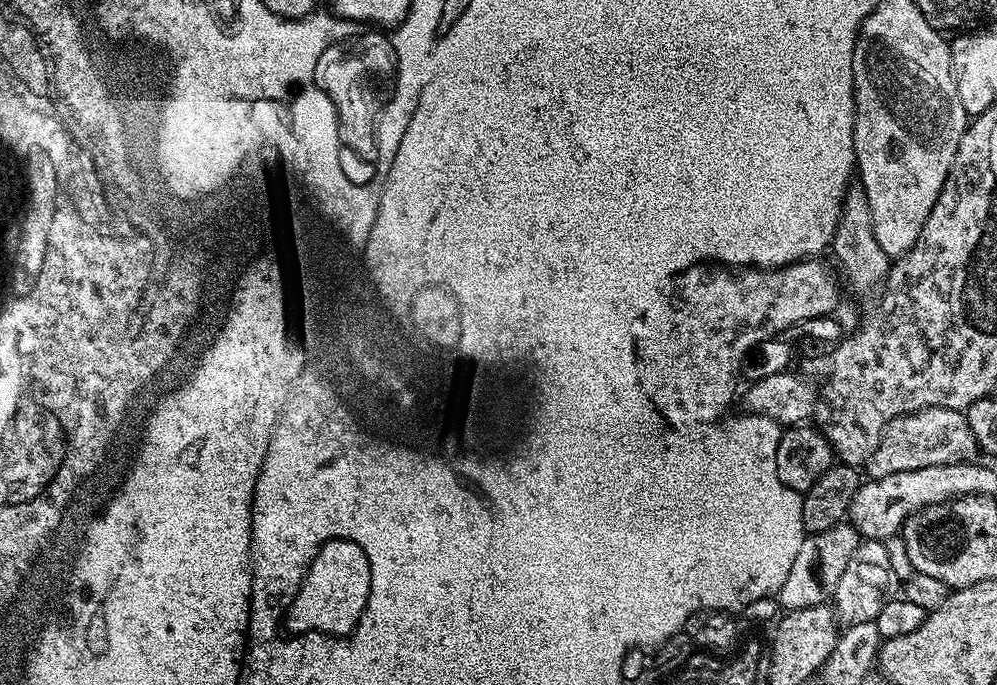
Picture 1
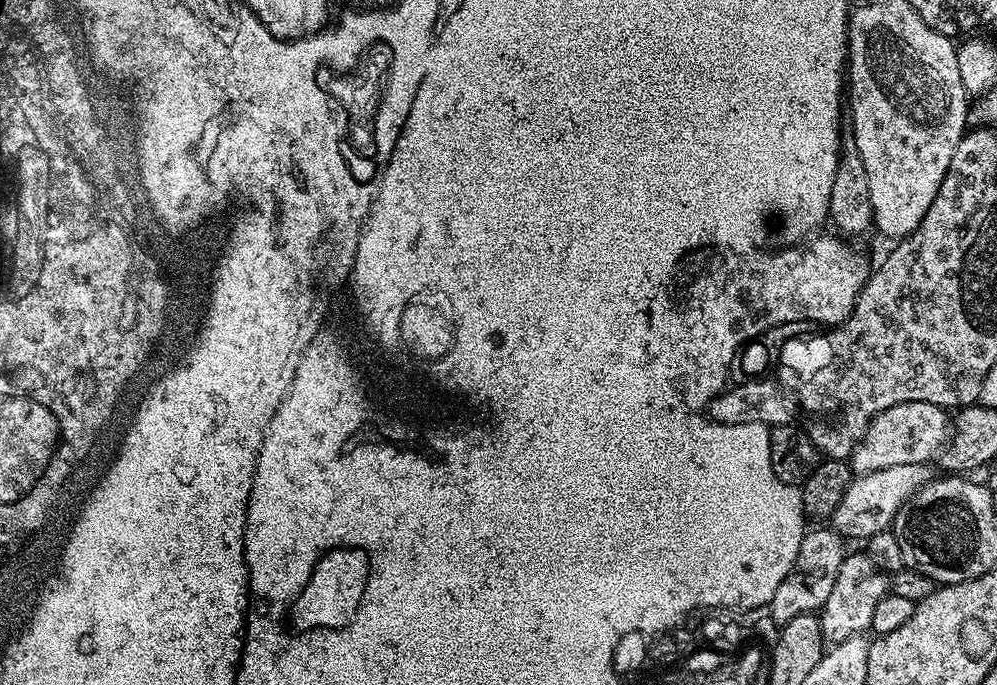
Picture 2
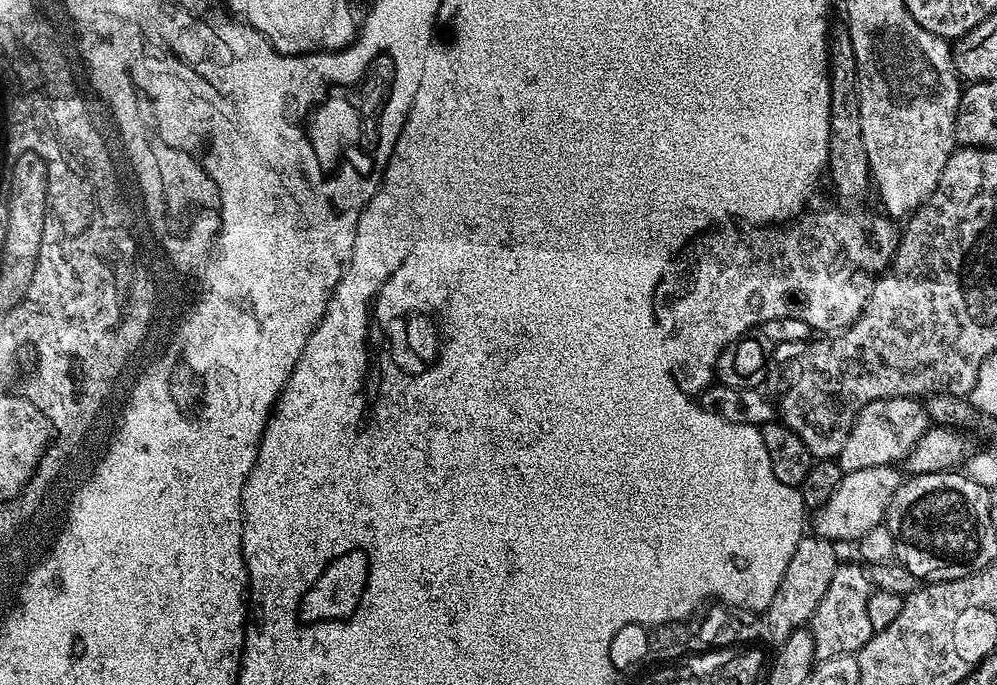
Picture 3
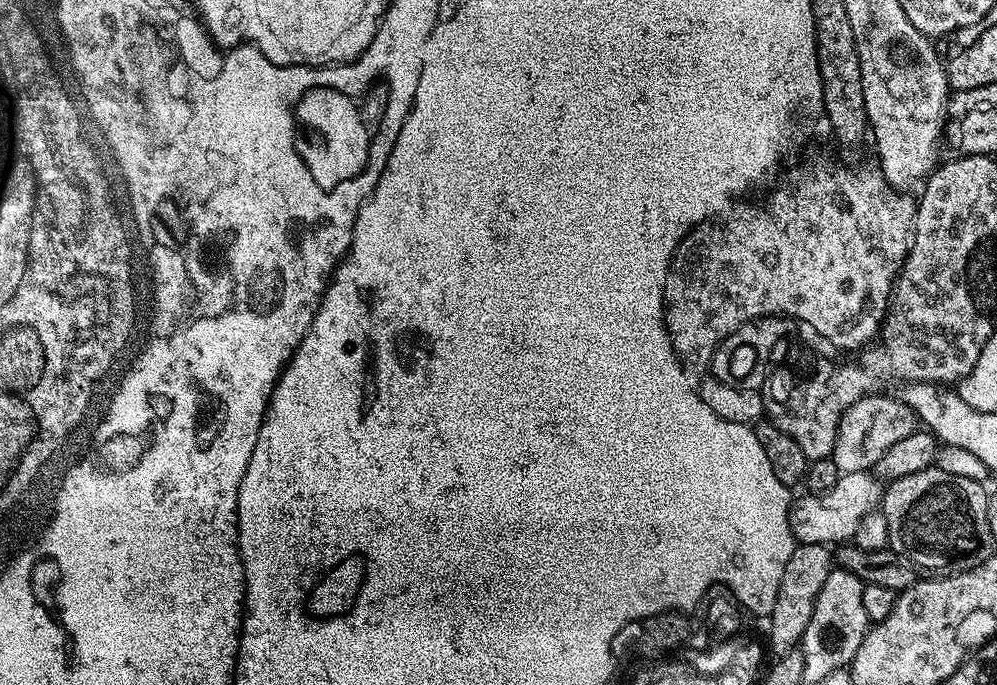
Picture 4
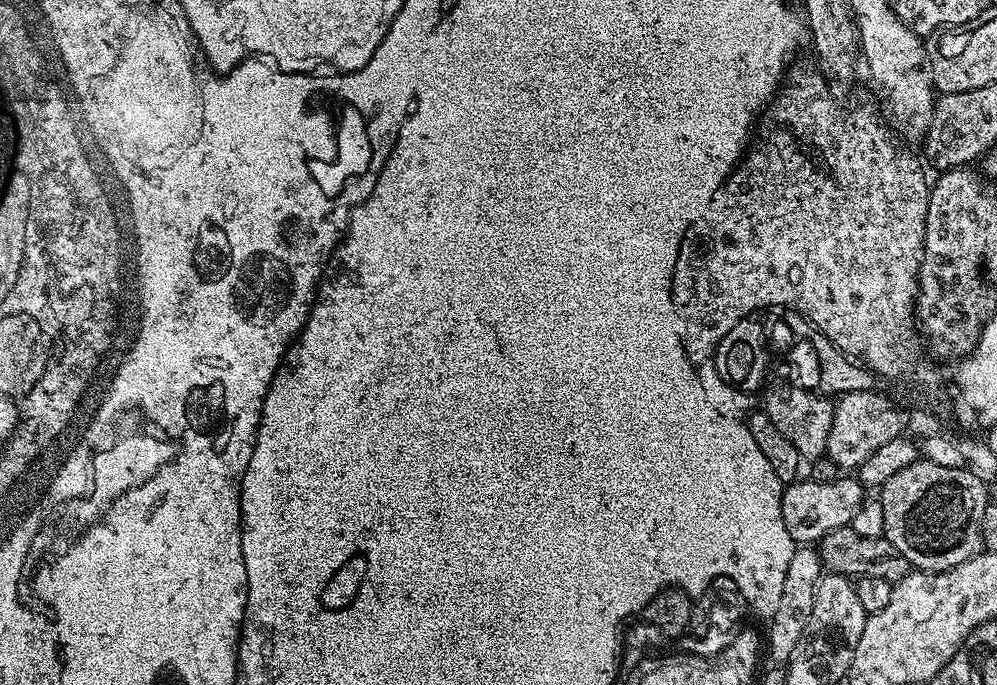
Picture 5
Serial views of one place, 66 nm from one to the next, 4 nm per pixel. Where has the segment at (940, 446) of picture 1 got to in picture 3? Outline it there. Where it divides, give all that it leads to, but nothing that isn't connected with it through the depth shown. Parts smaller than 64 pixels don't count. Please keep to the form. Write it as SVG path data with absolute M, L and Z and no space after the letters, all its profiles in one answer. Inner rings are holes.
M899 396L889 400L870 402L856 415L854 426L846 438L846 446L842 446L838 461L843 473L866 470L870 466L889 466L893 462L903 461L904 457L914 450L914 446L930 427L927 407L919 399L910 396Z

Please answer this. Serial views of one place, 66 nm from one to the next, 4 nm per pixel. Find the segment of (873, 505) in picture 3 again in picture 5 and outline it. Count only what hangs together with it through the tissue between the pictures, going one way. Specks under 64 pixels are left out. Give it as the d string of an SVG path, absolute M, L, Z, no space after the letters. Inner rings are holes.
M844 474L832 481L814 481L797 478L787 485L782 494L782 522L790 530L790 538L797 545L812 546L839 528L849 527L862 499L862 485L859 479Z

